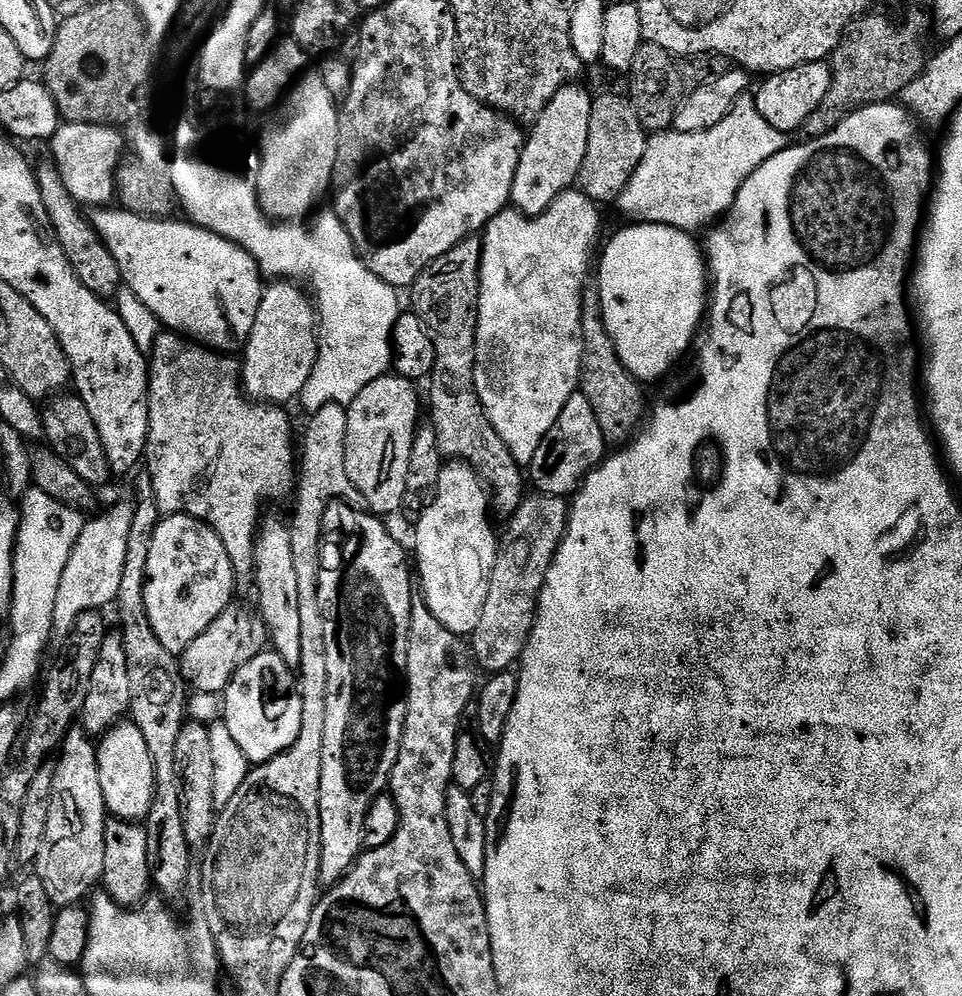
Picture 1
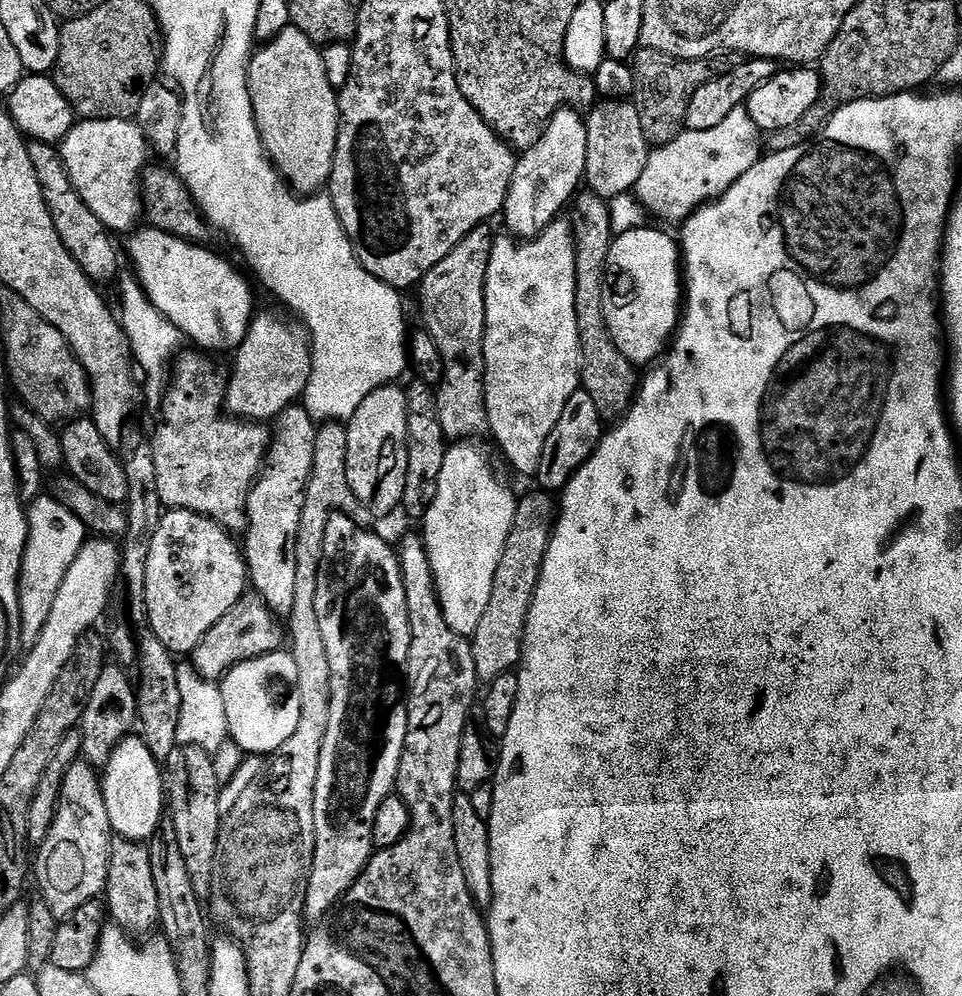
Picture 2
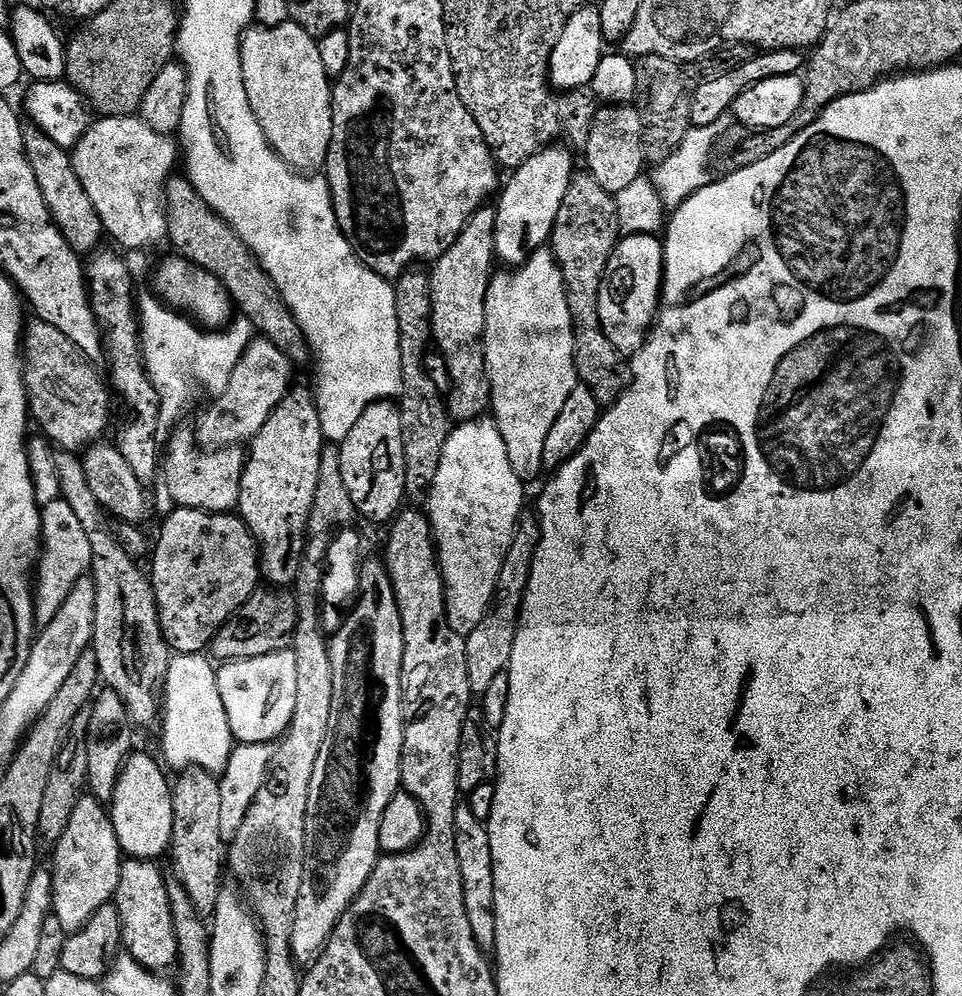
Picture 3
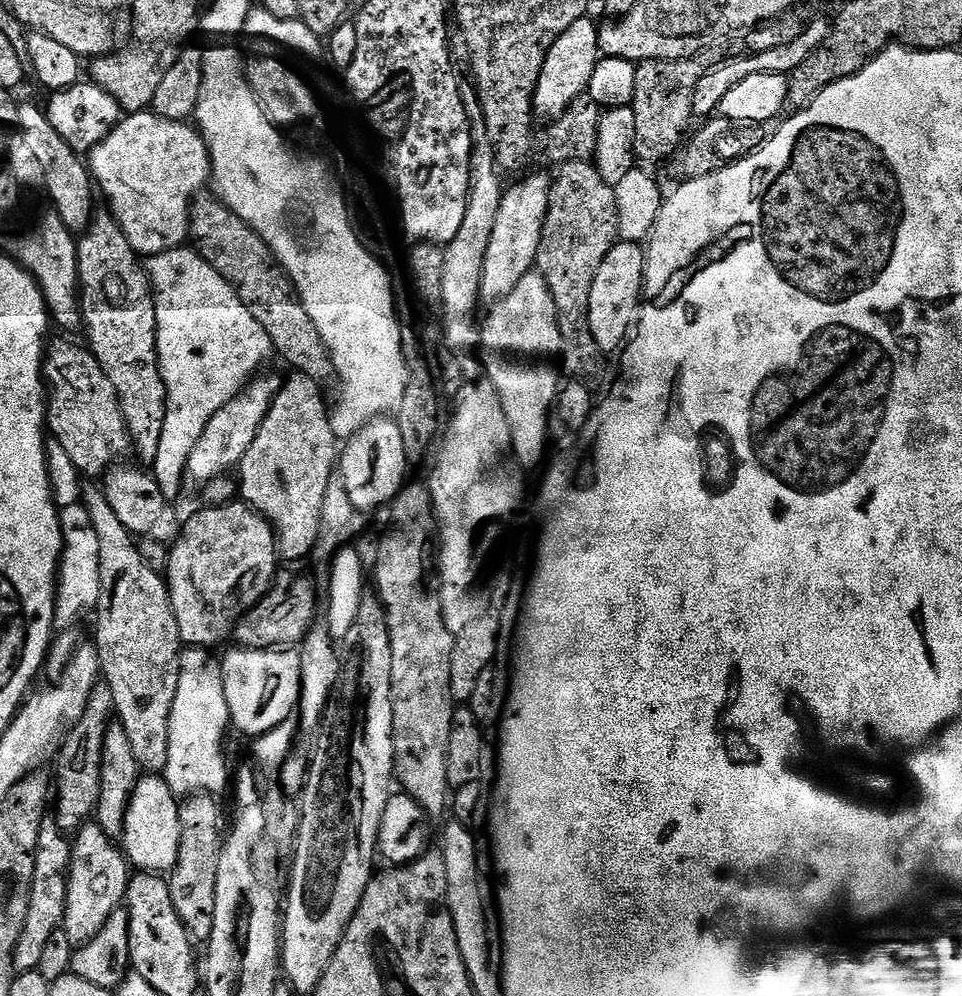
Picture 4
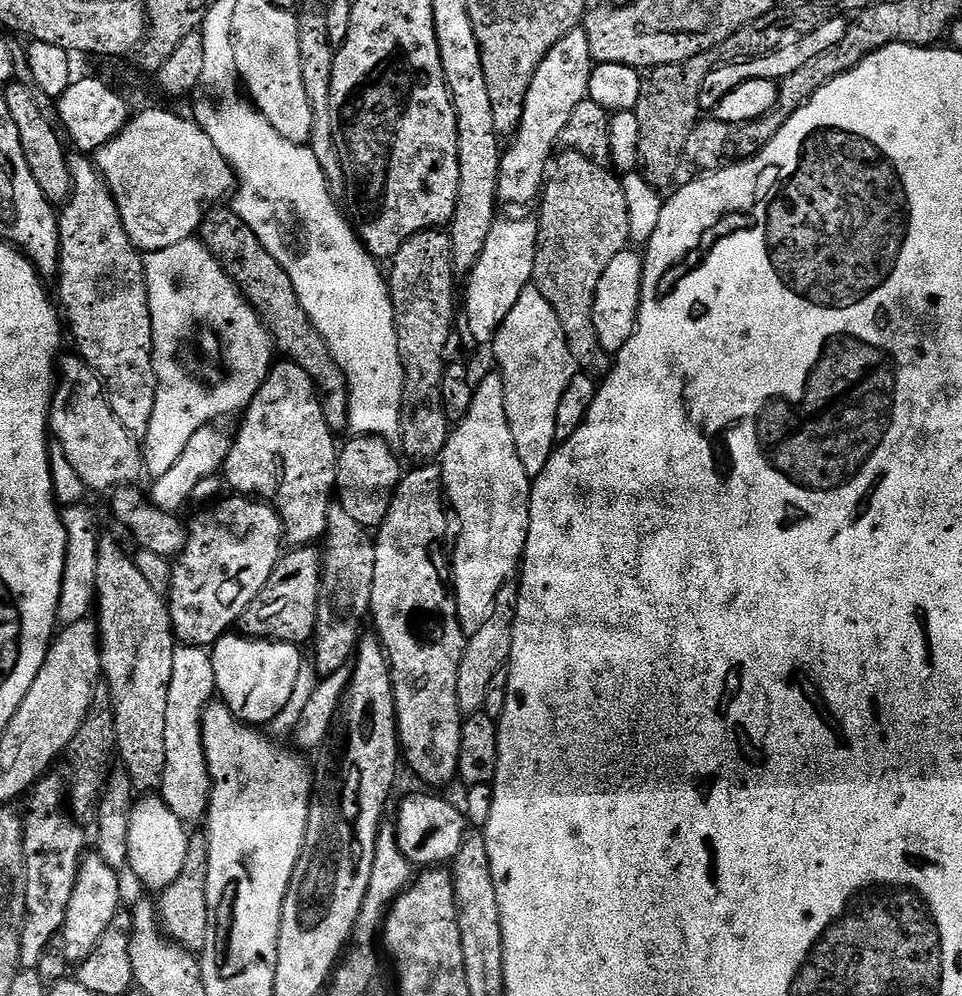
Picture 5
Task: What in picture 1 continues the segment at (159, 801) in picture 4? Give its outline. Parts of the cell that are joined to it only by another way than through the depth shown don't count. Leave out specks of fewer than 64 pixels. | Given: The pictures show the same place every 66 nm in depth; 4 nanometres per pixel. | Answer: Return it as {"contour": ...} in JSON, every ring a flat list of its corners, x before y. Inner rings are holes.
{"contour":[[131,722,114,725,109,732,99,737,98,747,98,778,102,778,102,798,106,802,109,813,117,820,140,822,145,819,154,802,154,762,150,758,150,749,146,747,146,738,142,738,142,730]]}

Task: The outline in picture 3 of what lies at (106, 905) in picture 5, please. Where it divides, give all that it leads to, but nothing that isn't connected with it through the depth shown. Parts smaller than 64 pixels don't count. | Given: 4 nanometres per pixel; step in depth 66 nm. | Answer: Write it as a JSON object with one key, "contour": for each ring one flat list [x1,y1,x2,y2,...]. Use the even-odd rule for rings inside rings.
{"contour":[[90,794,81,795,80,801,74,806,70,820,66,822,66,830,60,840,55,841,56,853,52,856,50,871,52,874,52,915,62,922,62,930,66,934,77,932,88,919,98,910,98,906,113,903,118,890,118,874,122,863,122,853,118,834,112,825,112,817,105,807]]}

